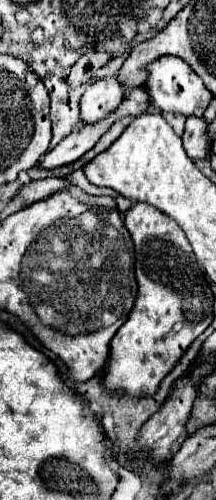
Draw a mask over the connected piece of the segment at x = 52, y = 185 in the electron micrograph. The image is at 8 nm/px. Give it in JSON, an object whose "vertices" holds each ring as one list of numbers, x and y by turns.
{"vertices":[[43,179,43,181,31,181,29,185,25,185,21,191,19,191,19,197,25,197,27,205,39,201,39,199,45,199,61,189,69,187,69,183,65,183,63,179]]}

